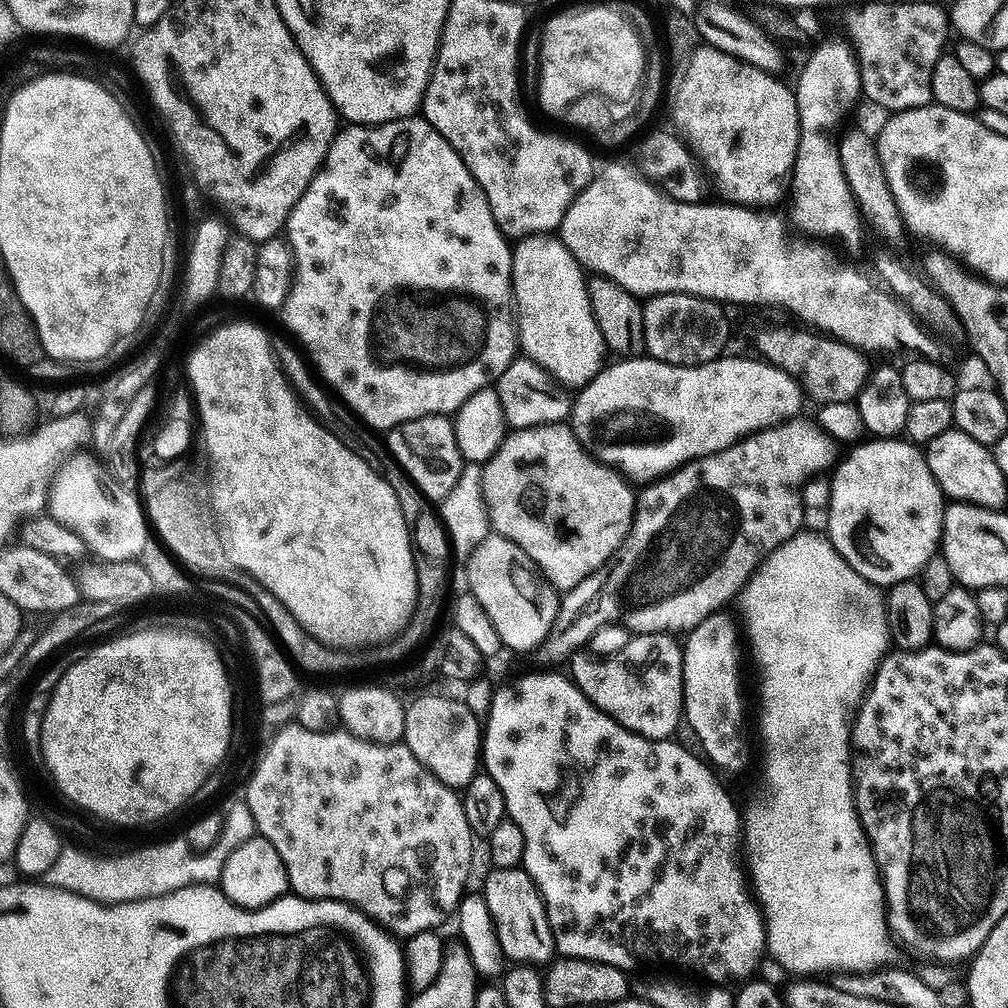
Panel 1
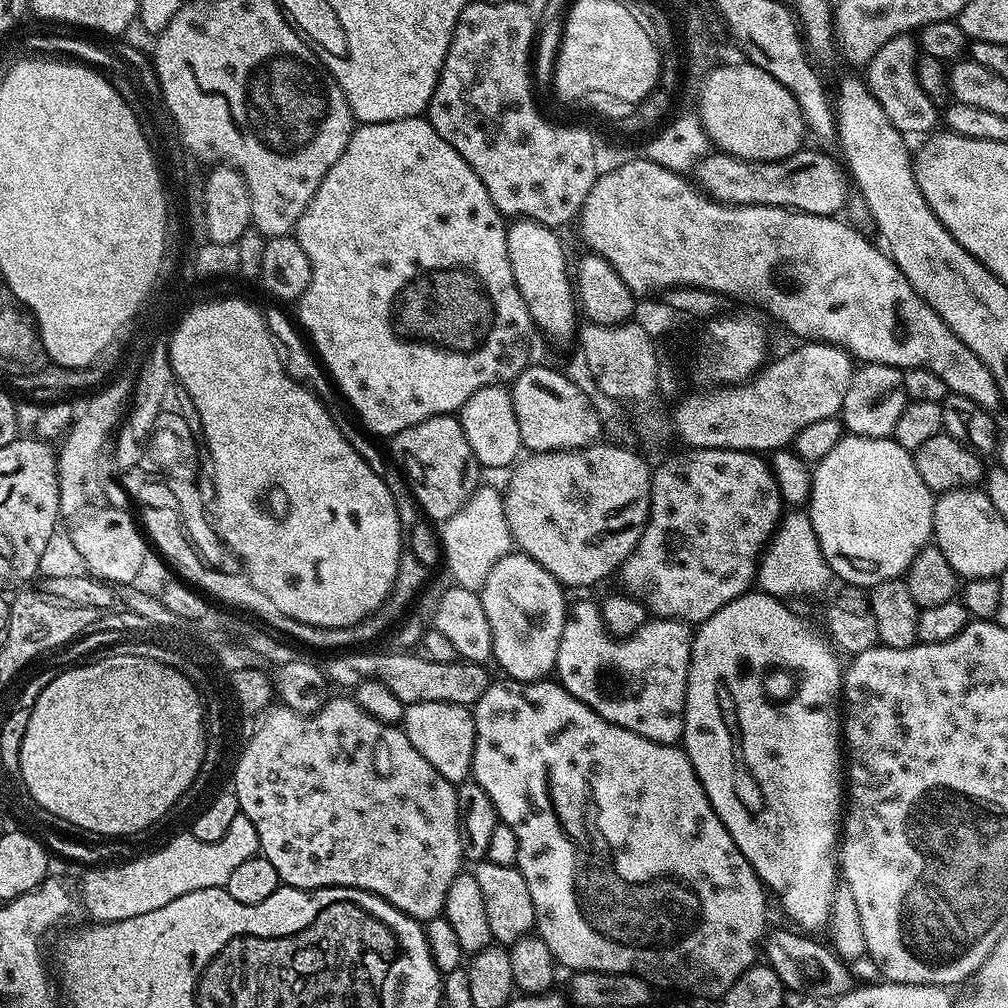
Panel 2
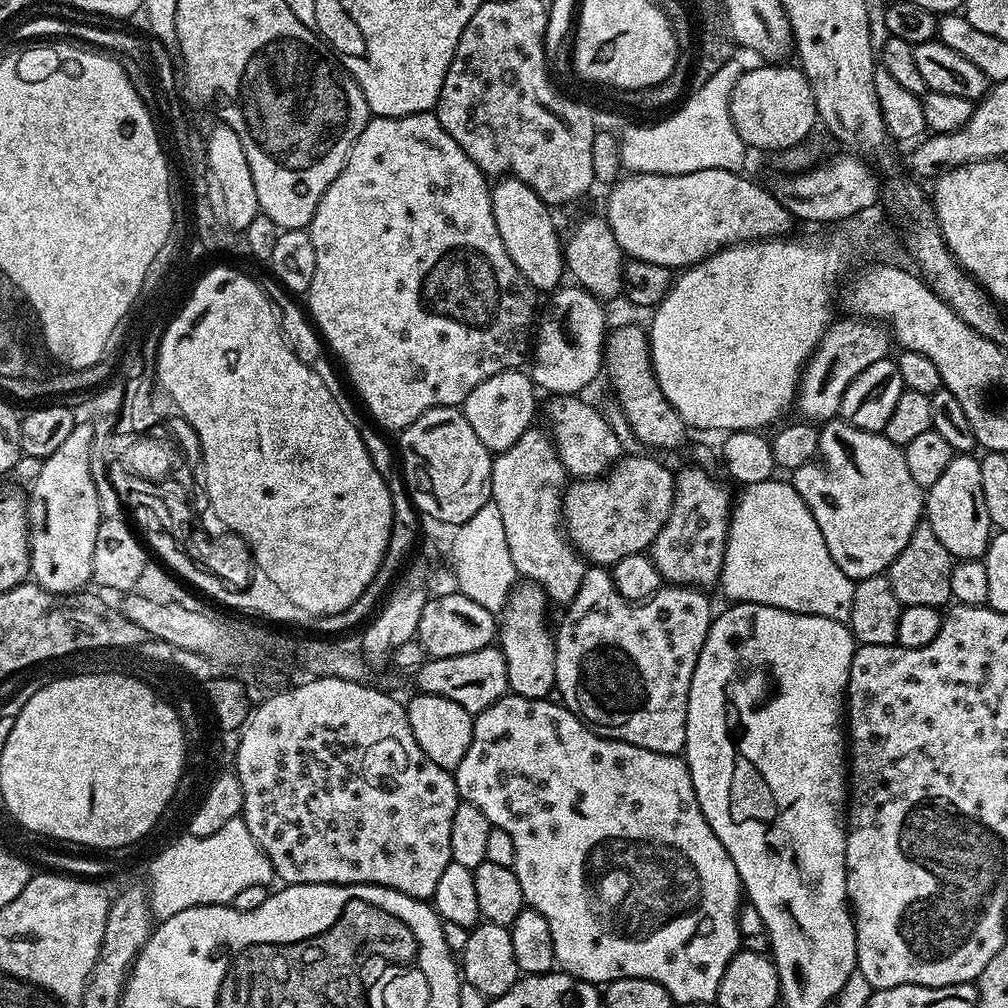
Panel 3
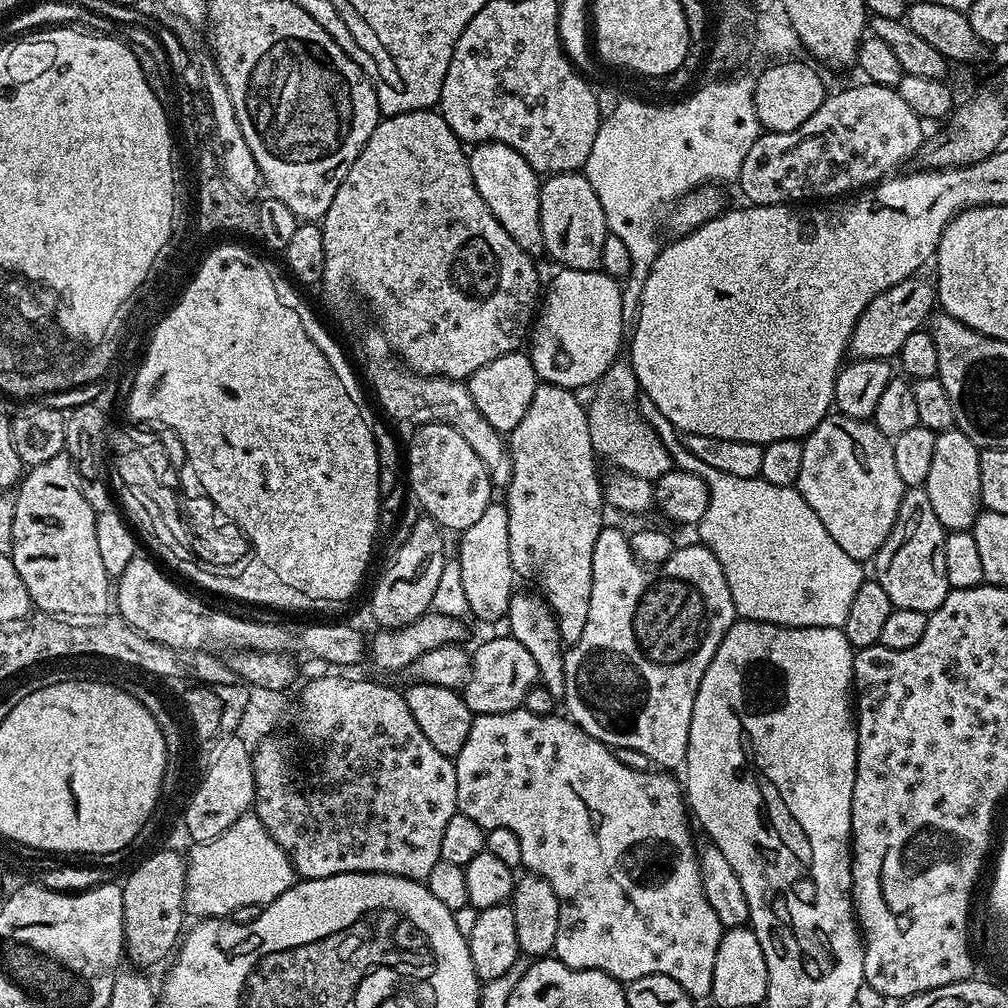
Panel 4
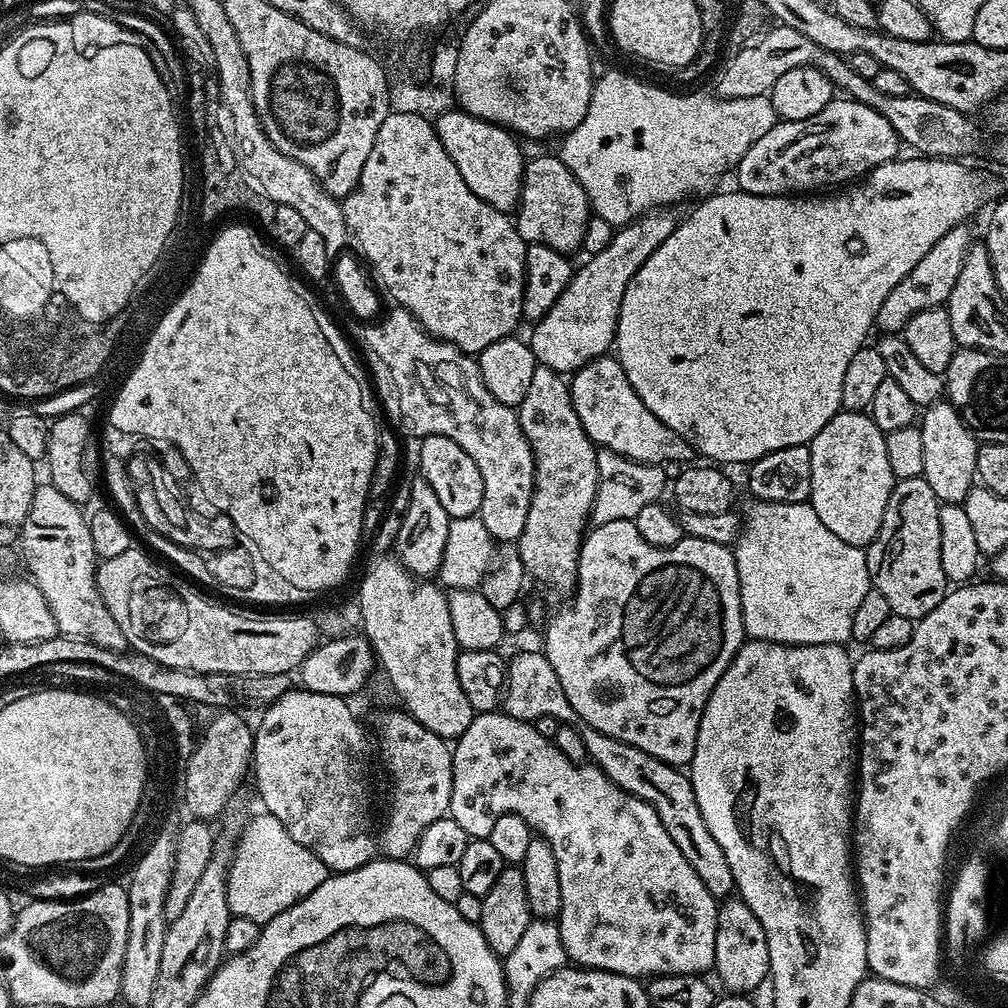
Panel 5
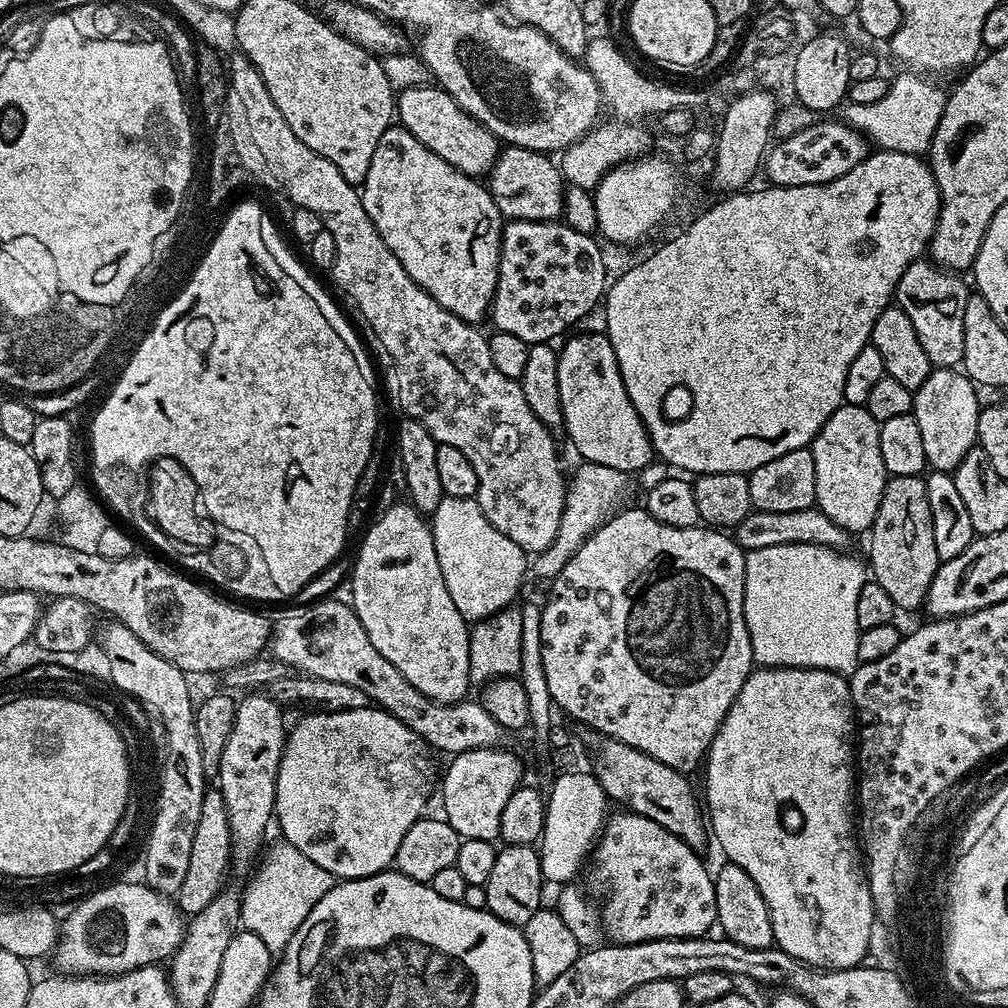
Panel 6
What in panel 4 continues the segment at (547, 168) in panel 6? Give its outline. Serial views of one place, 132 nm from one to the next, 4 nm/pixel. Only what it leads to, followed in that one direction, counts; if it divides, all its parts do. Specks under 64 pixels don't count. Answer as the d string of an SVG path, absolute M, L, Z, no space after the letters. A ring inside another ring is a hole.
M583 171L553 172L540 185L540 221L544 252L557 260L560 268L597 271L602 258L602 242L606 242L609 230L606 214L602 214L602 202L594 194Z

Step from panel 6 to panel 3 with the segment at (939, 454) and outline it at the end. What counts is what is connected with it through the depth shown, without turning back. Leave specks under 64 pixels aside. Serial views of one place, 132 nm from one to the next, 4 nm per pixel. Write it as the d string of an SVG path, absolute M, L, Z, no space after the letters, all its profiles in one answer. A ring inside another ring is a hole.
M972 454L953 455L950 466L942 470L938 482L926 490L926 522L934 530L938 542L946 546L946 550L956 560L979 560L983 557L994 531L990 522L990 514L986 511L986 498L982 498L982 470L979 459Z

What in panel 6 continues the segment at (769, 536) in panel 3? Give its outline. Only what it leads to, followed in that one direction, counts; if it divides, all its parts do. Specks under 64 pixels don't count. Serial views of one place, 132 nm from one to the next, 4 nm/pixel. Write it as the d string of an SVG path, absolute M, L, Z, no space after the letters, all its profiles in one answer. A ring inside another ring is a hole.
M787 544L786 546L766 546L762 550L754 550L744 557L744 617L746 618L746 630L750 634L750 646L752 658L757 665L765 668L817 668L818 670L830 670L841 674L851 674L860 664L858 658L858 638L860 627L858 626L858 594L866 582L866 564L863 559L855 560L847 556L847 551L838 548L827 548L817 544Z

